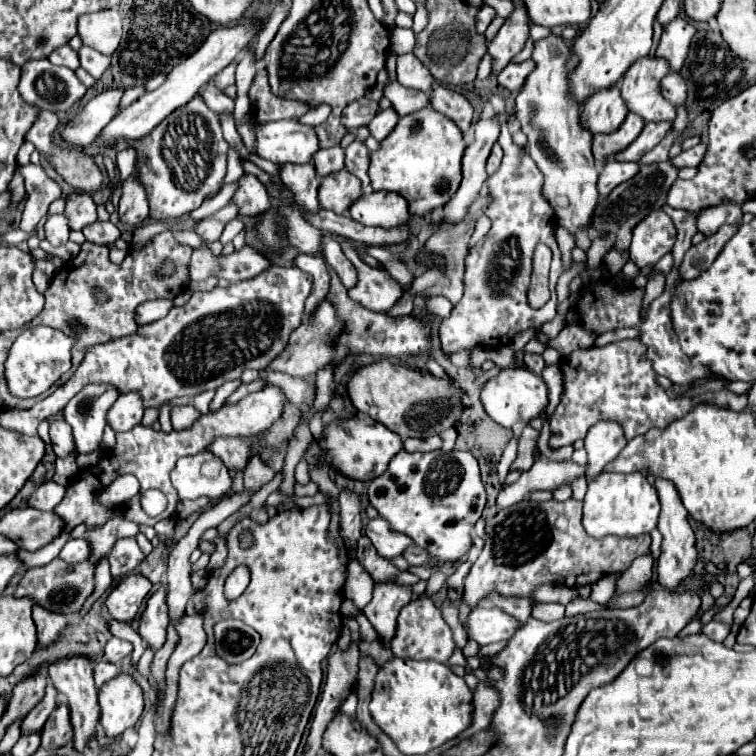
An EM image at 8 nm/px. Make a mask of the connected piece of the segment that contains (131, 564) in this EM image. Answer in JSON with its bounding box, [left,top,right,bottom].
[108,539,144,577]

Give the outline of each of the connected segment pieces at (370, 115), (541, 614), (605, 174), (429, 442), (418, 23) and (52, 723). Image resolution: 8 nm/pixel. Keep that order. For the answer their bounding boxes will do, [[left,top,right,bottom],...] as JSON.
[[342,97,378,129],[532,601,564,621],[598,161,640,195],[404,435,442,451],[412,4,428,34],[42,703,72,749]]

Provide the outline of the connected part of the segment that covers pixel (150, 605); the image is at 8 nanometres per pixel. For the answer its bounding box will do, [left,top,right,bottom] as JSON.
[138,585,170,651]

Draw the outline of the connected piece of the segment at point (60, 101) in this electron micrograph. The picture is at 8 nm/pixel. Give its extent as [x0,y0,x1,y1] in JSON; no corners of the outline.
[18,59,86,113]

